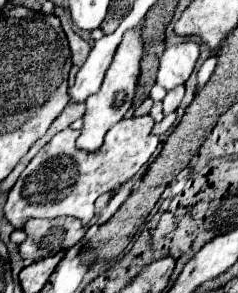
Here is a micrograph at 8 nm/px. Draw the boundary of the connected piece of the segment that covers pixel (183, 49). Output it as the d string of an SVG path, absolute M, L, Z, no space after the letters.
M186 41L168 47L160 59L156 83L166 89L174 89L176 85L186 83L194 71L198 57L200 57L200 45L196 41Z

